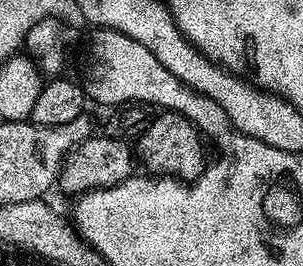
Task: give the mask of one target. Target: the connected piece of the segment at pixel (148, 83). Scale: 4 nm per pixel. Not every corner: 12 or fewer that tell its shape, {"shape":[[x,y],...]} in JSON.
{"shape":[[91,32],[85,95],[154,104],[214,138],[221,155],[248,136],[226,110],[184,86],[146,46]]}

